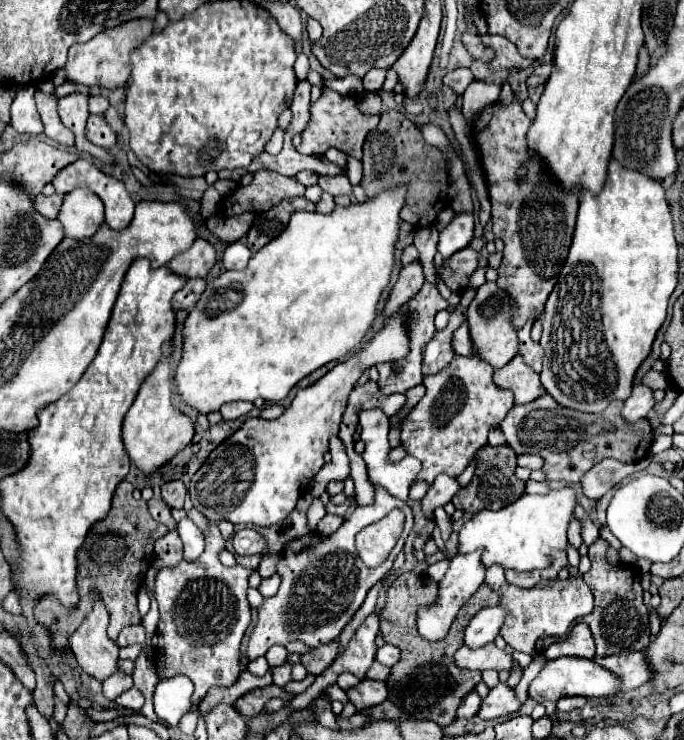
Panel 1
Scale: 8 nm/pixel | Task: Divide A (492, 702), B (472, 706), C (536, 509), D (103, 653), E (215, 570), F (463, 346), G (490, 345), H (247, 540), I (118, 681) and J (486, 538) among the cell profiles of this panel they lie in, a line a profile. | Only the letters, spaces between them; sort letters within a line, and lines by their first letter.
A
B
C J
D
E
F
G
H
I

